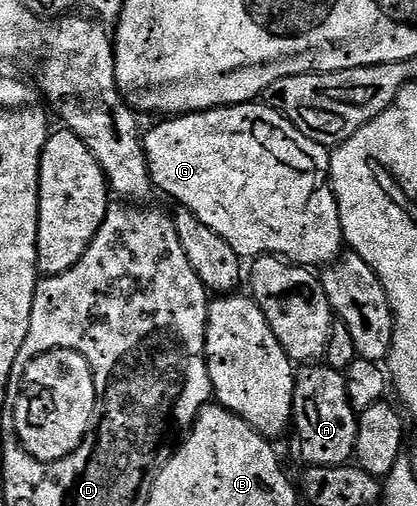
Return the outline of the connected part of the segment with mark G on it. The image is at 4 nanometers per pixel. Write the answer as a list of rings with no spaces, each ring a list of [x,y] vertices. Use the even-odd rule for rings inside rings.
[[[254,100],[158,122],[161,123],[150,130],[148,127],[143,134],[154,187],[174,198],[178,207],[199,216],[243,260],[276,256],[306,268],[324,268],[342,257],[346,241],[329,173],[330,151],[299,132],[282,114]]]

